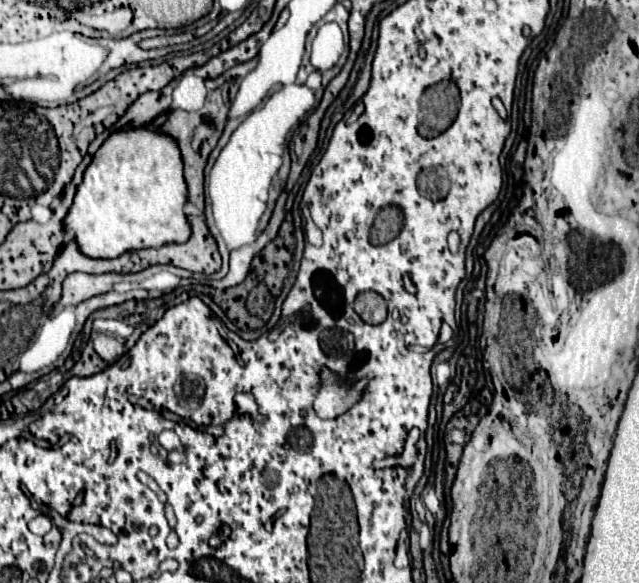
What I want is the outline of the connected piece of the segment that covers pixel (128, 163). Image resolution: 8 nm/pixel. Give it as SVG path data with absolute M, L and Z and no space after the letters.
M125 128L125 132L113 132L113 136L109 136L109 140L105 140L99 148L97 156L93 156L93 162L85 170L83 182L77 188L73 206L63 220L63 228L65 232L71 232L83 256L117 258L127 250L163 246L179 242L181 234L191 234L183 212L185 202L187 184L183 178L183 160L175 140L149 128Z

